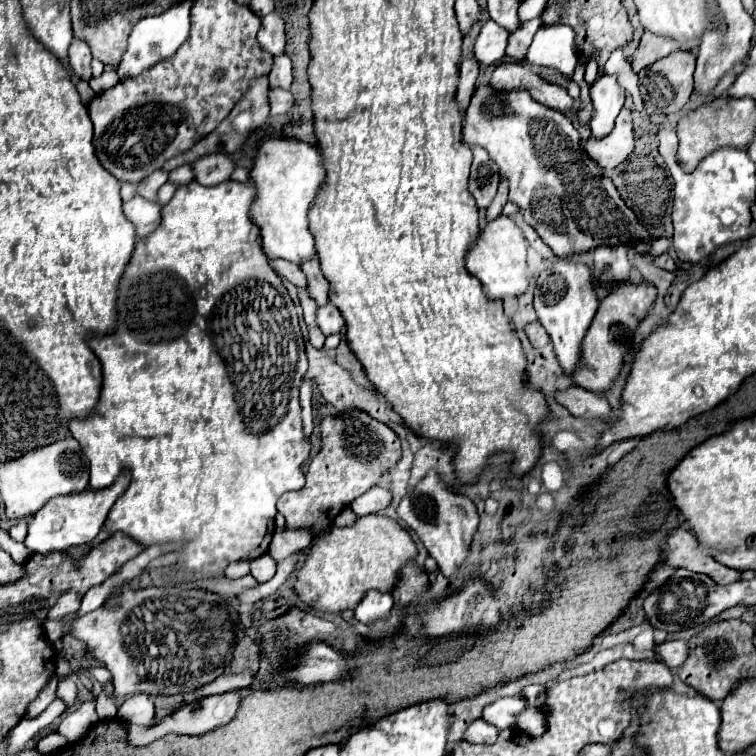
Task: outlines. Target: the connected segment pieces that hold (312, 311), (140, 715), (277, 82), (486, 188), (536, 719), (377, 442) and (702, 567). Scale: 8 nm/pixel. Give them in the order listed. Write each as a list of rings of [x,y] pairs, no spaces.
[[[298,288],[298,297],[303,311],[303,317],[307,325],[316,326],[316,302],[310,298],[305,288]]]
[[[145,693],[136,694],[119,707],[117,717],[127,724],[155,725],[154,702]]]
[[[286,54],[274,56],[274,66],[272,72],[268,74],[270,80],[270,88],[284,88],[288,90],[292,84],[292,62]]]
[[[472,146],[472,152],[474,160],[472,160],[468,190],[474,196],[478,208],[488,208],[498,190],[498,168],[484,148]]]
[[[529,707],[518,716],[517,727],[526,731],[532,737],[540,737],[546,730],[546,718],[544,713]]]
[[[348,408],[320,422],[320,452],[312,458],[306,472],[306,486],[300,492],[284,494],[278,500],[278,512],[286,518],[286,530],[306,530],[312,538],[330,530],[334,518],[350,506],[360,494],[378,484],[378,480],[400,462],[400,438],[382,422],[358,408]]]
[[[686,528],[674,530],[666,538],[666,542],[662,544],[662,550],[664,550],[666,562],[670,566],[708,574],[718,584],[738,582],[742,578],[742,572],[732,570],[732,568],[720,564],[714,556],[706,554],[704,548],[702,548],[702,544],[696,540],[696,536],[690,530],[686,530]]]

